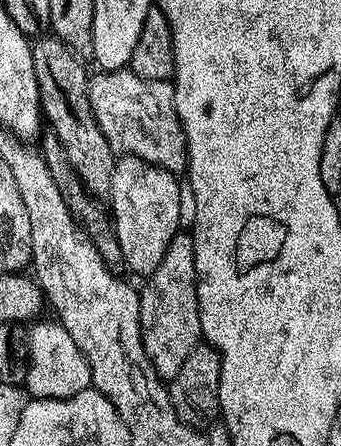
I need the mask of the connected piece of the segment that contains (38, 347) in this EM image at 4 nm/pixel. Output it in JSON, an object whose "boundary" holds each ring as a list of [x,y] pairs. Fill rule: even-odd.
{"boundary":[[[58,321],[42,322],[31,322],[25,328],[25,331],[27,330],[26,359],[24,355],[25,394],[30,399],[67,399],[81,391],[91,390],[90,366],[78,343],[72,341],[68,329],[64,329]]]}

